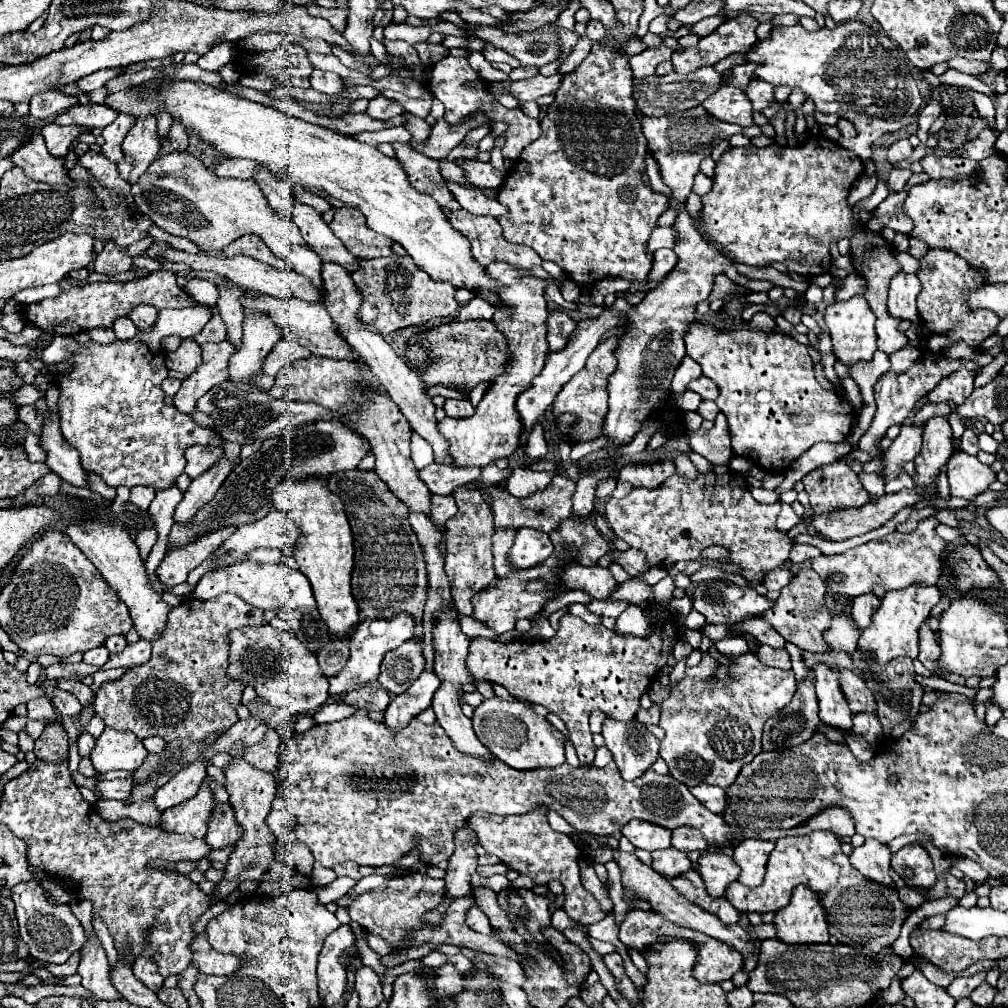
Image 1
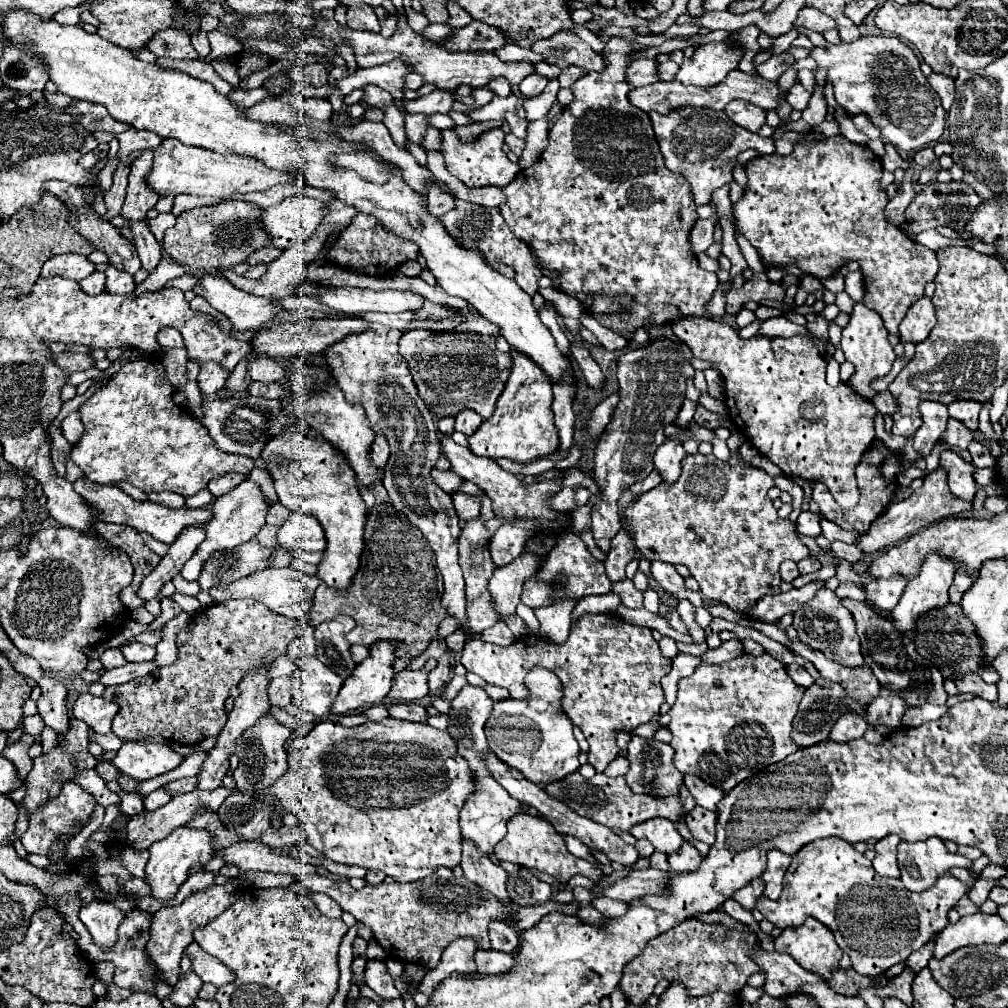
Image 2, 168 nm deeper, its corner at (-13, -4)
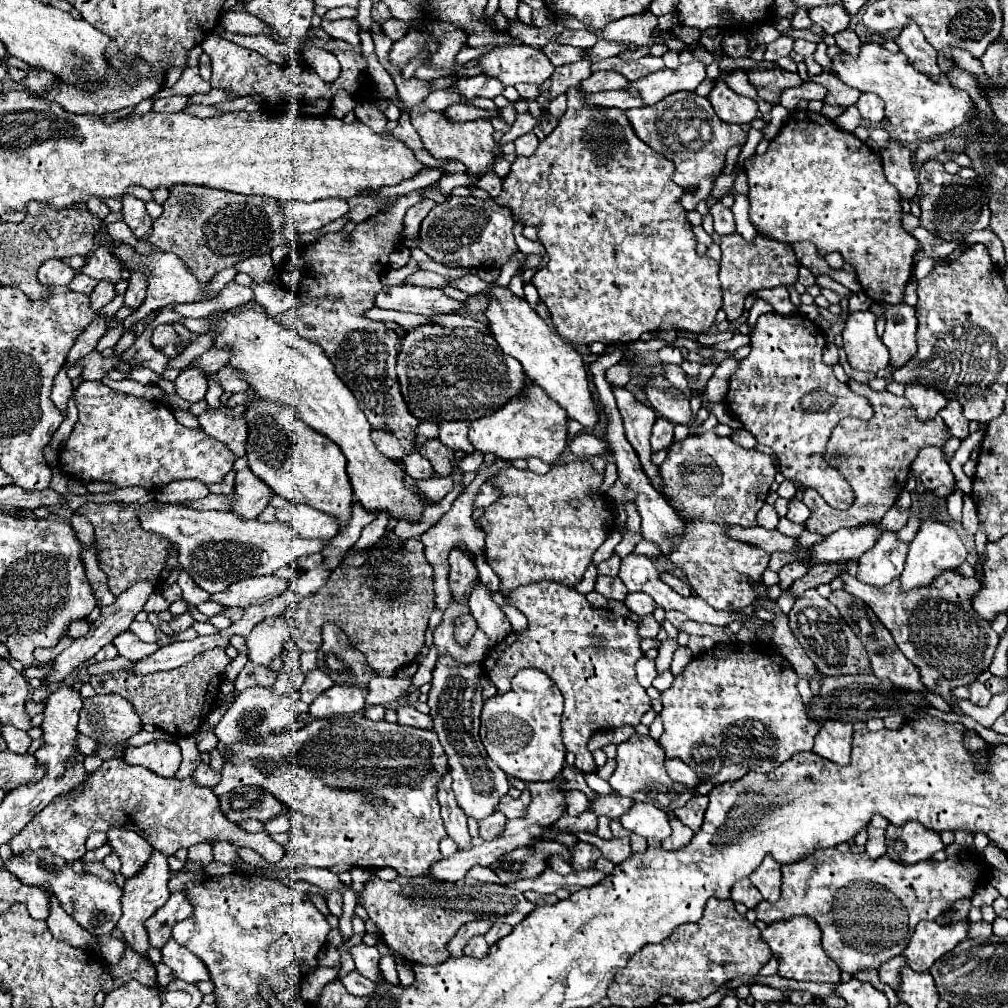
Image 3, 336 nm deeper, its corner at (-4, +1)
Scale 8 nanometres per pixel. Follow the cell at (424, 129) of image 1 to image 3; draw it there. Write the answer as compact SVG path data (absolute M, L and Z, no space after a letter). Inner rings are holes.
M485 173L485 175L477 181L477 187L483 189L483 191L487 191L491 197L497 197L497 195L501 193L501 183L503 183L503 179L497 177L495 173Z

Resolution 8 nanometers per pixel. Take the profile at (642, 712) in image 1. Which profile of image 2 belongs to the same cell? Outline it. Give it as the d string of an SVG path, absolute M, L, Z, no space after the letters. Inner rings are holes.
M650 720L650 722L642 724L642 726L638 726L636 730L632 730L632 734L638 734L638 736L642 736L642 738L652 738L652 736L656 734L656 730L658 730L658 728L660 728L660 722Z

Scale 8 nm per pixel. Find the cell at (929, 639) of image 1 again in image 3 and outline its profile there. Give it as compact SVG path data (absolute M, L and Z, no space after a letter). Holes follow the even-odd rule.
M975 681L975 683L969 685L969 693L971 693L971 701L973 701L975 705L985 707L985 705L991 701L989 689L987 689L983 683L979 683L979 681Z

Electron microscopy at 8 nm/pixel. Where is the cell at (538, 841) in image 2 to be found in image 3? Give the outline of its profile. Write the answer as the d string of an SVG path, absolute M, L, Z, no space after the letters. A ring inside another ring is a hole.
M499 811L495 815L485 817L483 821L479 821L479 837L485 841L495 839L503 829L505 829L505 815L501 815Z

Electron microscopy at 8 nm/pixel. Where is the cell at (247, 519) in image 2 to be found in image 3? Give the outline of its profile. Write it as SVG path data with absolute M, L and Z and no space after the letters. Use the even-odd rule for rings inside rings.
M249 467L237 473L235 477L235 501L233 511L245 519L257 519L261 511L269 505L273 491L267 483L263 483Z

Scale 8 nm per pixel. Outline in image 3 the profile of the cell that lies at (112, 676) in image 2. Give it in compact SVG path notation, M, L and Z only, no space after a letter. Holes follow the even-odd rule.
M227 627L227 629L217 631L215 635L203 635L203 637L197 637L193 641L177 641L169 647L159 649L149 659L137 661L131 671L137 675L147 675L147 673L157 673L157 671L177 669L203 651L209 651L215 647L227 649L231 637L233 637L233 631L231 631L231 627Z

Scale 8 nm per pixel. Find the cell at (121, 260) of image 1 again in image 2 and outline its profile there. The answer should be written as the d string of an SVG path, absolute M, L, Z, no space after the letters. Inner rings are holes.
M108 266L104 270L106 274L106 290L114 292L114 294L132 294L136 290L136 282L134 276L128 274L126 270L118 270L116 266Z

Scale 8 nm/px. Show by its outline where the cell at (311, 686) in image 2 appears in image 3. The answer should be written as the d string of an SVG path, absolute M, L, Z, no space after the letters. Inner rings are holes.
M315 669L315 671L307 673L305 683L301 685L301 699L305 703L313 703L315 697L319 697L323 691L327 691L331 687L333 687L331 677L327 673L323 673L321 669Z

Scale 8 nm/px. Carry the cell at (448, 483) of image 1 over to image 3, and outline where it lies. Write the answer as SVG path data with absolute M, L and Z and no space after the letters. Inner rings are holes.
M413 451L413 455L407 455L405 459L401 459L403 465L405 465L405 473L413 479L429 479L433 477L433 469L431 469L431 463L417 455L417 451Z

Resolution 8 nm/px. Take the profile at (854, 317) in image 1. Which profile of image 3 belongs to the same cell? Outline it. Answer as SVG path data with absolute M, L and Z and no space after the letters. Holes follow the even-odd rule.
M871 311L851 313L843 329L843 347L853 369L875 373L889 365L889 351L875 331L875 315Z

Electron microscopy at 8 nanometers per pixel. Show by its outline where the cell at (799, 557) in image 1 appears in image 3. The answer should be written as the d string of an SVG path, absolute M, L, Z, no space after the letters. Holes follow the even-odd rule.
M797 561L797 563L789 563L789 565L785 565L777 575L779 575L779 587L785 591L785 589L789 589L791 585L793 585L793 581L795 579L799 579L799 577L803 577L807 573L807 565L803 565L801 561Z

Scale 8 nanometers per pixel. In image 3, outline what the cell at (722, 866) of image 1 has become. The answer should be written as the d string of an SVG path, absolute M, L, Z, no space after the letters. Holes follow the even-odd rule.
M741 879L733 885L731 889L731 899L735 903L743 903L747 909L755 909L757 903L763 899L761 893L753 887L753 883L749 879Z

